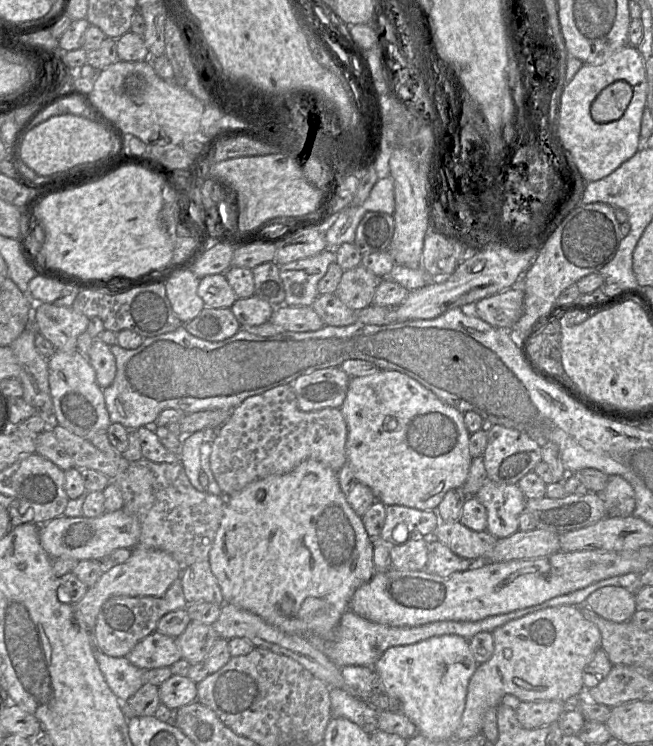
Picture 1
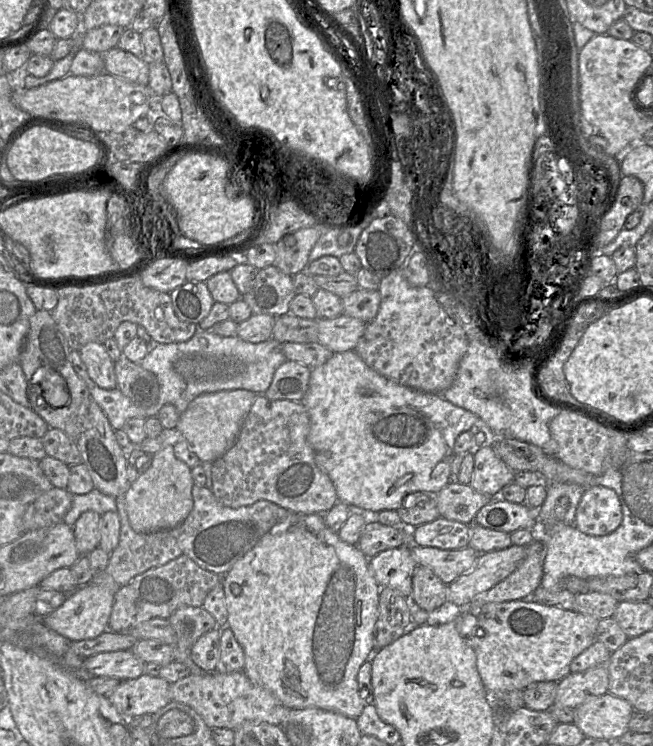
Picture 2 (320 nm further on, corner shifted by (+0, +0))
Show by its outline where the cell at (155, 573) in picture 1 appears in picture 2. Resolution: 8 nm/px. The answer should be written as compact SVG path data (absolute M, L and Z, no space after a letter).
M90 583L83 585L67 594L64 603L41 621L49 629L72 642L96 638L108 630L115 593L103 586Z

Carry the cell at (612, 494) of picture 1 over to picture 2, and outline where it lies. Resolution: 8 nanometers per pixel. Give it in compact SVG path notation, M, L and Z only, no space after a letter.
M603 485L586 488L578 504L574 525L591 536L605 536L621 524L623 512L616 492Z

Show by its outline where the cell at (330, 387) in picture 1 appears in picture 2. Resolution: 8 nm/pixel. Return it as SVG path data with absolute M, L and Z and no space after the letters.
M285 361L275 371L264 395L272 400L301 401L308 389L311 368L294 361Z

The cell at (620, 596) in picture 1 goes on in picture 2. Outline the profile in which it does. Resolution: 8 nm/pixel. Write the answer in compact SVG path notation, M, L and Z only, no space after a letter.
M530 598L488 603L477 610L476 615L485 631L482 642L474 650L477 658L476 665L489 694L524 690L537 682L559 682L571 673L571 662L597 641L599 623L597 618L574 610L546 606Z

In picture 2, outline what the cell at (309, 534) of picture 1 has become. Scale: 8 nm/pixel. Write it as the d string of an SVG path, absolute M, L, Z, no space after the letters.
M291 513L283 522L273 526L250 551L222 575L221 585L228 613L227 627L244 651L244 673L253 683L272 692L289 709L318 708L357 720L367 704L360 695L357 676L362 664L369 661L375 652L375 626L379 617L381 589L370 570L369 559L357 545L343 542L337 533L325 525L322 514Z

